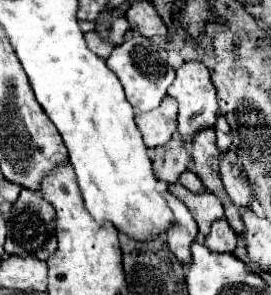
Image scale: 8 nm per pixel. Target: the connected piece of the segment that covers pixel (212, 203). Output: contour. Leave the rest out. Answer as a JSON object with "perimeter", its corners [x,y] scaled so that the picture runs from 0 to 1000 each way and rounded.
{"perimeter":[[[638,620],[638,627],[624,627],[624,654],[638,654],[653,675],[668,675],[690,695],[690,708],[705,715],[712,742],[727,749],[734,790],[749,803],[771,790],[786,749],[823,742],[815,681],[771,647],[756,647],[742,661],[720,661],[720,654],[697,654],[668,620]]]}

